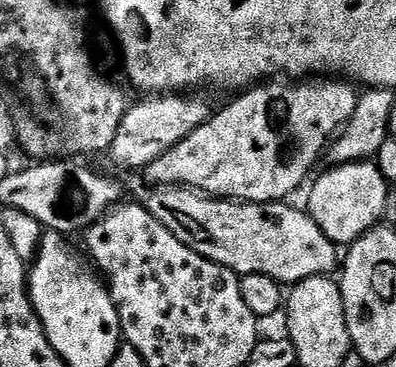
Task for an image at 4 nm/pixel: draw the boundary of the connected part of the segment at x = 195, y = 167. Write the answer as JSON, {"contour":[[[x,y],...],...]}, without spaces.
{"contour":[[[343,78],[275,83],[279,82],[240,91],[236,100],[220,112],[218,109],[173,150],[161,154],[145,170],[148,185],[190,188],[211,198],[248,204],[273,204],[291,198],[287,196],[306,185],[316,171],[315,163],[326,153],[329,138],[353,118],[360,93],[354,83]]]}

